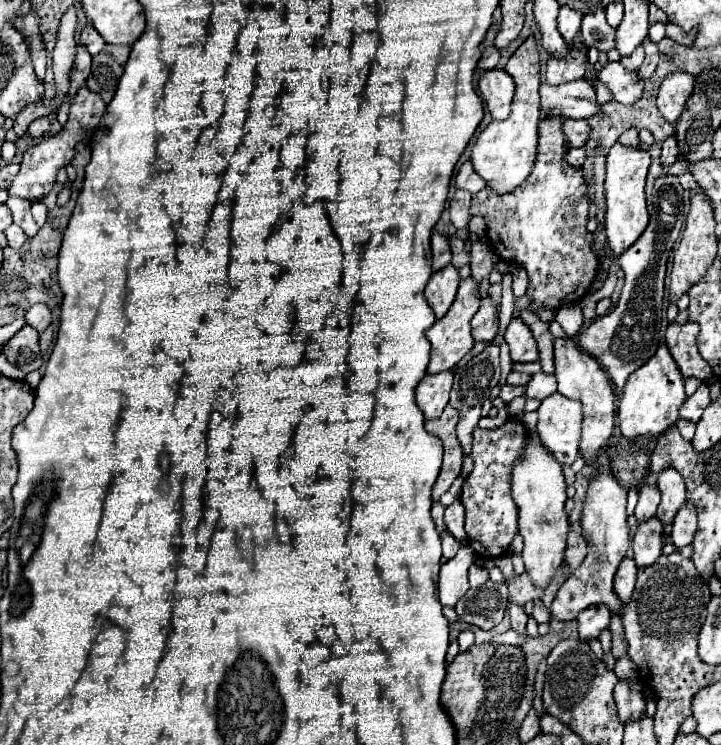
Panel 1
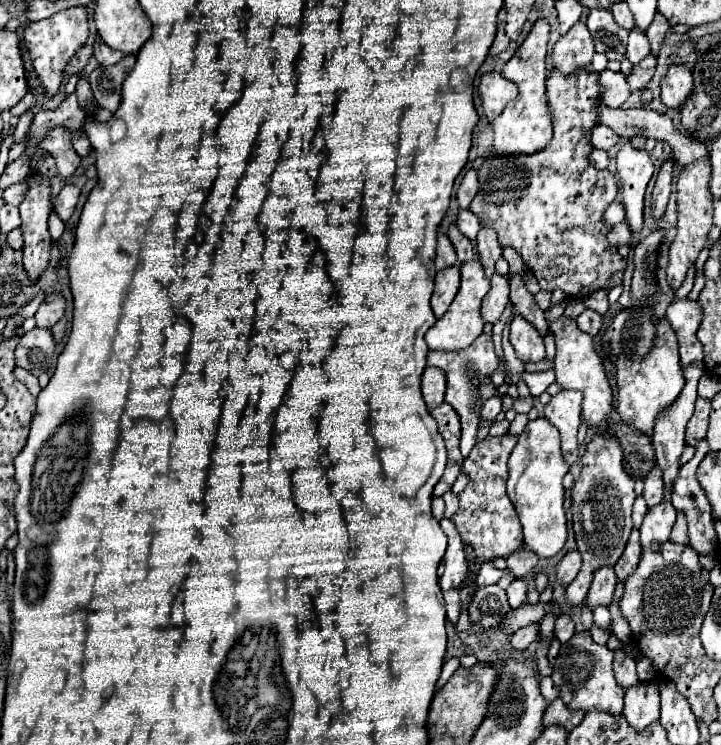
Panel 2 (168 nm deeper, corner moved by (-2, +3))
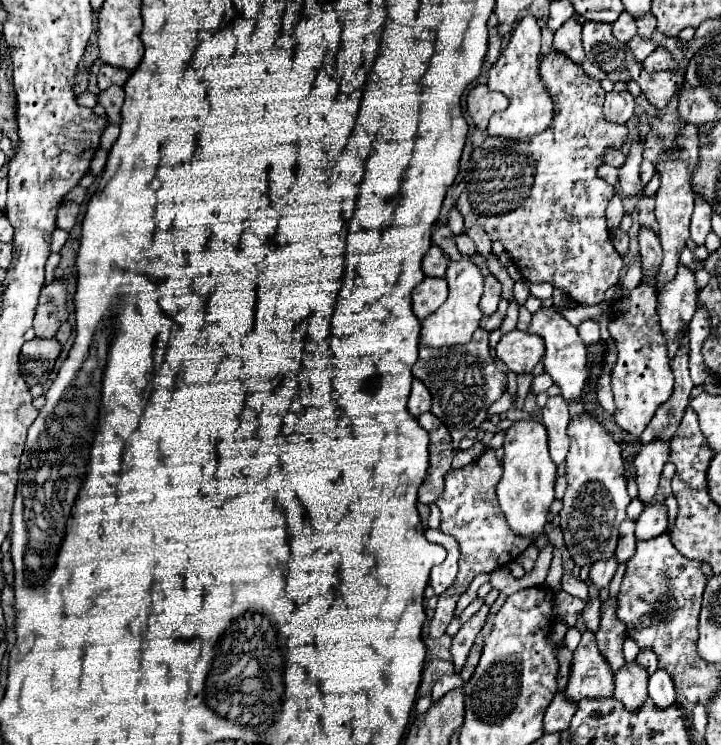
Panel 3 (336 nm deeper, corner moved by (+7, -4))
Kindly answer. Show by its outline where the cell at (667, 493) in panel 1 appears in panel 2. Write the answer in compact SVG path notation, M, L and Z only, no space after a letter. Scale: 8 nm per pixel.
M691 364L691 368L685 368L685 388L679 394L679 400L675 400L675 404L671 408L667 408L667 412L663 412L663 416L659 416L659 420L655 422L655 430L653 430L653 446L657 452L657 466L663 472L663 482L665 482L665 490L671 490L675 478L679 476L679 458L681 452L685 448L685 426L689 422L689 418L693 416L693 406L695 406L695 398L697 398L697 380L699 376L705 372L703 364Z

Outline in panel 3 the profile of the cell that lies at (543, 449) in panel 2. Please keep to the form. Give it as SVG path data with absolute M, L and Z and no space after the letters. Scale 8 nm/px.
M522 419L512 423L504 435L504 459L502 459L504 475L498 483L498 501L506 515L508 525L520 535L538 539L546 525L550 505L554 501L554 481L556 481L556 465L548 455L548 437L546 429L540 421Z

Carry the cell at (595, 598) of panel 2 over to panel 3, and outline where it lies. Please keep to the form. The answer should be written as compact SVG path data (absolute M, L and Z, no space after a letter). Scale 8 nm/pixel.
M616 557L602 559L602 561L594 563L594 565L592 565L592 569L590 569L590 579L592 579L592 583L594 583L598 589L608 587L610 579L612 579L612 577L614 577L614 573L616 573L616 567L618 567Z

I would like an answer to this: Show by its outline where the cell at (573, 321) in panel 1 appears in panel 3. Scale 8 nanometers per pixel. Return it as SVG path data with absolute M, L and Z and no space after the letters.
M586 319L578 325L578 333L586 345L594 345L600 341L600 327L594 319Z

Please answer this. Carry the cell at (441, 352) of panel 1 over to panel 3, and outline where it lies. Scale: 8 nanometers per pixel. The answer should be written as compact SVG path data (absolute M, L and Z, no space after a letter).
M460 259L456 263L450 263L450 267L446 271L446 281L448 281L448 299L444 301L444 305L436 313L432 313L422 323L422 341L428 347L468 343L482 319L482 311L480 311L478 303L482 297L484 277L478 271L478 267L470 259Z

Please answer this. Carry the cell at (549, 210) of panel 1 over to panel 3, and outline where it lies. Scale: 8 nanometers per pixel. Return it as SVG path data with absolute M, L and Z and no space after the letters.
M558 51L544 55L540 75L554 99L554 119L550 127L522 141L486 137L470 157L468 185L458 197L456 207L462 213L466 227L480 223L492 241L502 241L506 253L518 265L528 283L548 281L554 287L560 287L578 305L598 305L604 301L606 289L618 283L624 263L610 241L604 217L604 209L614 195L614 187L604 183L596 171L604 163L604 153L608 149L620 149L626 143L628 127L604 117L602 105L606 91L600 81L586 77L582 67L566 55Z

